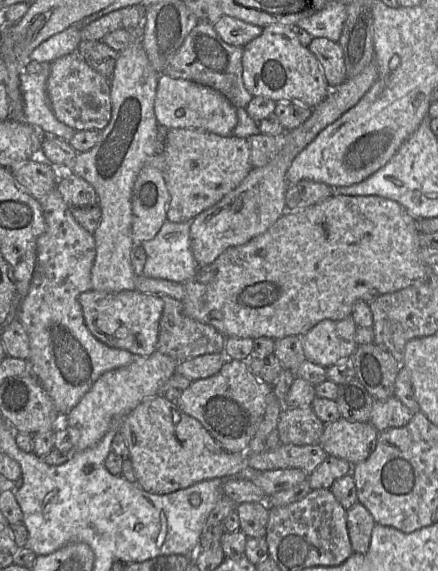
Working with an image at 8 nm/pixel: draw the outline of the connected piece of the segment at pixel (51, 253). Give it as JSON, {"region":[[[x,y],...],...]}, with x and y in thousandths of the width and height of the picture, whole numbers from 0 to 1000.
{"region":[[[128,326],[94,350],[94,361],[105,399],[84,419],[80,471],[41,559],[66,592],[68,651],[146,730],[235,655],[290,641],[311,625],[228,599],[192,564],[178,520],[210,508],[208,471],[219,447],[212,412],[174,389]]]}

